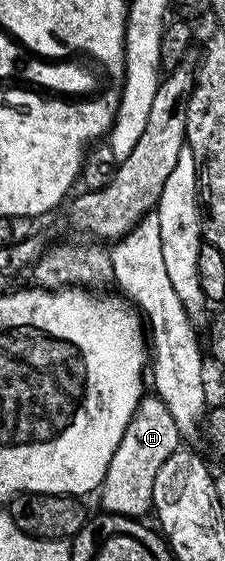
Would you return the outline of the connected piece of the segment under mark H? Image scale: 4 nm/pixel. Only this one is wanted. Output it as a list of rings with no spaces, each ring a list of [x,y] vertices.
[[[142,395],[139,406],[135,410],[135,414],[131,418],[131,422],[111,458],[111,462],[107,466],[107,474],[101,483],[99,497],[101,496],[101,504],[105,507],[102,509],[110,516],[144,517],[144,512],[148,513],[153,506],[155,476],[159,474],[159,466],[163,466],[163,462],[167,462],[167,458],[171,458],[171,454],[175,454],[177,449],[182,447],[182,444],[183,438],[175,426],[175,418],[171,418],[171,410],[167,410],[167,406],[157,395]]]

